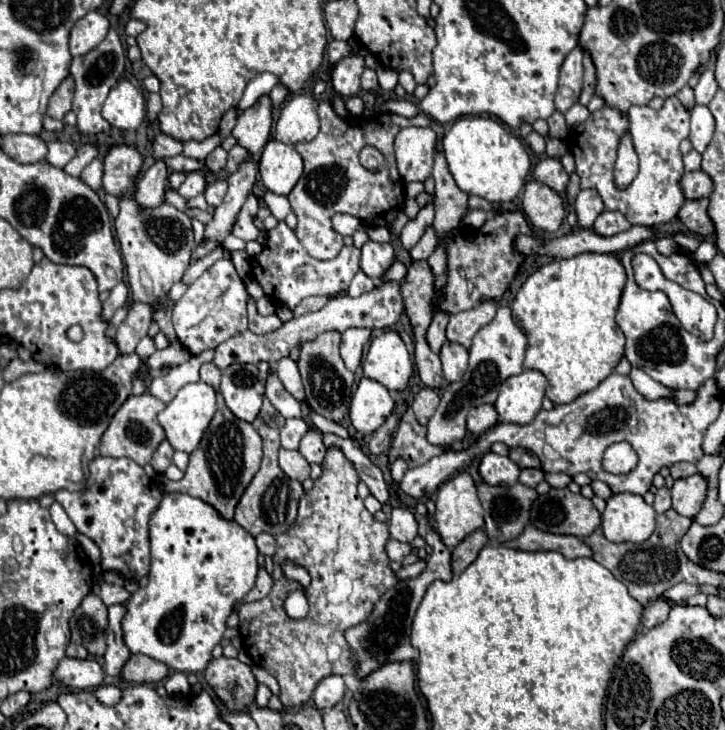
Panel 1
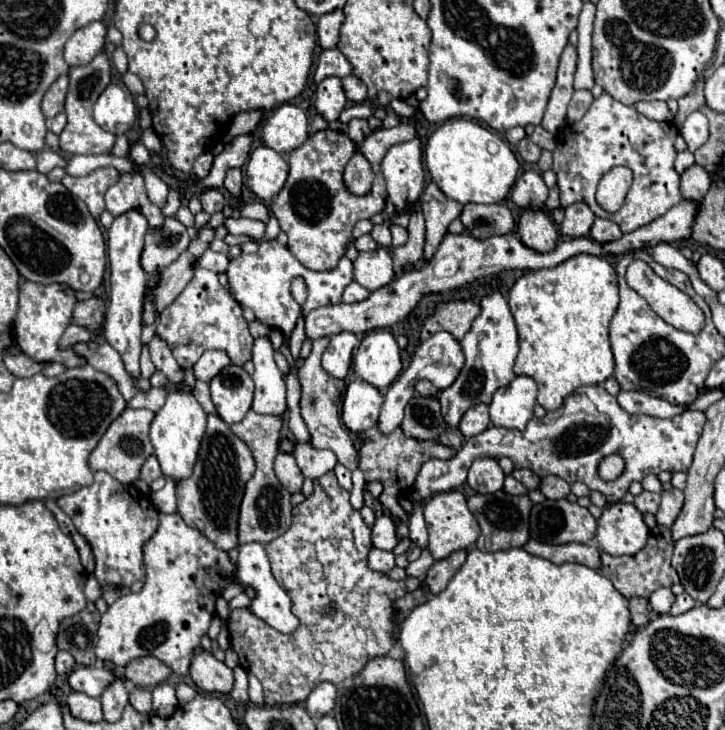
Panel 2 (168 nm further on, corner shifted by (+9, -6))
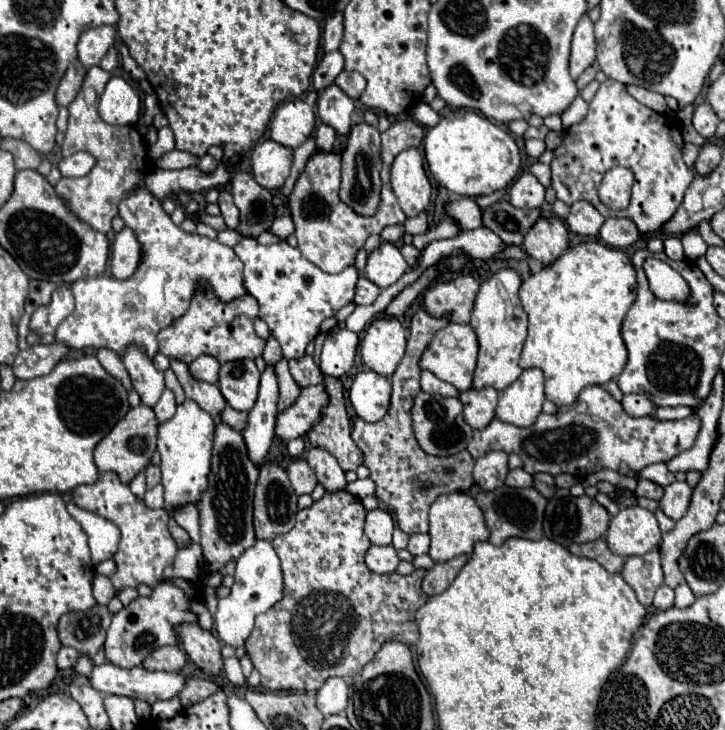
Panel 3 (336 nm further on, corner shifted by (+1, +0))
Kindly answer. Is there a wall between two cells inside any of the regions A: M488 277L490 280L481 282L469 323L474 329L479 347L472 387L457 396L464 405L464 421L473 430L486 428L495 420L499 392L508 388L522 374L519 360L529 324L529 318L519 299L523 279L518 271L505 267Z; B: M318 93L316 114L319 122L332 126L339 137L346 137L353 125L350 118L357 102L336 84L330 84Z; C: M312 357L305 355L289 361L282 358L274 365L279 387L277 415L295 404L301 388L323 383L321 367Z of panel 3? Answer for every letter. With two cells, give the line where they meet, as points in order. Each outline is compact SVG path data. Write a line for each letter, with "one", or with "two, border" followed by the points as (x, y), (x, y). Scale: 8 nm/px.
A: two, border (471, 389), (492, 386), (498, 392)
B: one
C: two, border (289, 361), (289, 374), (300, 389)

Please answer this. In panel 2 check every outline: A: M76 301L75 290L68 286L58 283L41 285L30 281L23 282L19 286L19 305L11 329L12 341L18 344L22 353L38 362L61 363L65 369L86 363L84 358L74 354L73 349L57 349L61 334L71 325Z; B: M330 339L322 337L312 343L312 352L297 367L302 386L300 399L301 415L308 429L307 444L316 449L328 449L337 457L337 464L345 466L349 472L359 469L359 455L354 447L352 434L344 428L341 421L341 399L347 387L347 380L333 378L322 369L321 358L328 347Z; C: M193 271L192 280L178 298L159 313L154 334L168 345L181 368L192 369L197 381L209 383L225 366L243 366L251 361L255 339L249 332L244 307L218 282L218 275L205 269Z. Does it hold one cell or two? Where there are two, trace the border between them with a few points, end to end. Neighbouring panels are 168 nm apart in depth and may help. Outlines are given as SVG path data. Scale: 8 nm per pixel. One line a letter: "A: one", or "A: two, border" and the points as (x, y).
A: one
B: one
C: two, border (231, 363), (227, 354), (222, 349), (208, 349), (190, 368)

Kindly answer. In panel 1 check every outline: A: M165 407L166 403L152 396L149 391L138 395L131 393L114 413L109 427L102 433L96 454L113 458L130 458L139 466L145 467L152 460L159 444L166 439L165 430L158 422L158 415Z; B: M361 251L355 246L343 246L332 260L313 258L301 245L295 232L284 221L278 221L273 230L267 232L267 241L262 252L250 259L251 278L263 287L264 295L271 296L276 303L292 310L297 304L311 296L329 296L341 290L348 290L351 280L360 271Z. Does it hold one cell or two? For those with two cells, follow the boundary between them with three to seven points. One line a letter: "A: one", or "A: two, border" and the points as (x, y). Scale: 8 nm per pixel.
A: one
B: one

